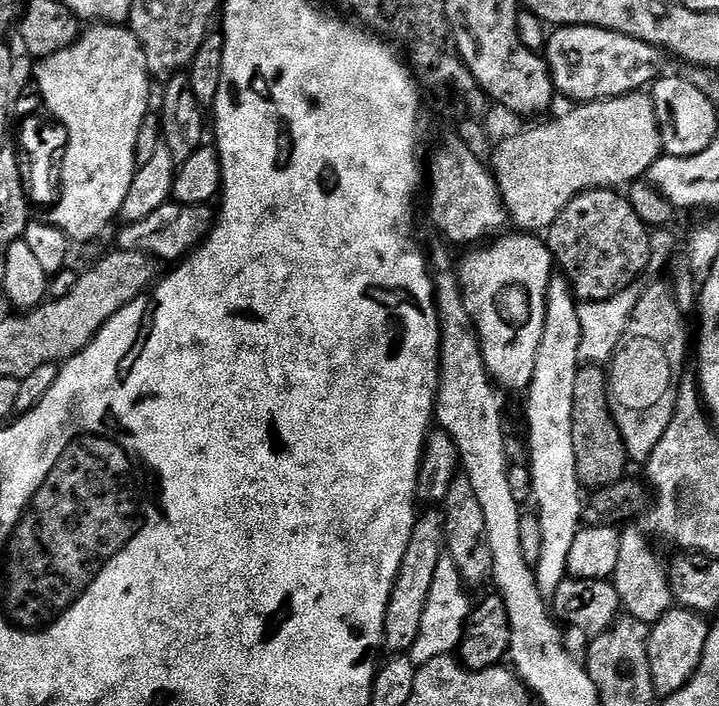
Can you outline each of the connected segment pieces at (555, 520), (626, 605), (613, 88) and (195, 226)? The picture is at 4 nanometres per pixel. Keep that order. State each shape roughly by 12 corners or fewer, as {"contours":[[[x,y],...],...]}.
{"contours":[[[553,275],[526,447],[541,595],[568,576],[585,493],[574,458],[578,301]],[[625,527],[610,580],[623,611],[651,626],[673,607],[665,561]],[[556,28],[546,49],[572,102],[655,83],[665,53],[601,28]],[[208,204],[158,206],[124,224],[121,252],[179,262],[212,231]]]}

